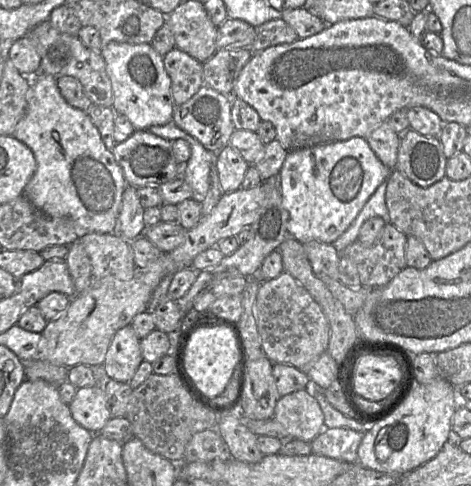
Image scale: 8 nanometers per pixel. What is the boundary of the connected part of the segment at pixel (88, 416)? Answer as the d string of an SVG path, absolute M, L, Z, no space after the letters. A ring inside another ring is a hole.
M102 385L77 389L69 408L73 419L93 434L98 434L111 419Z

